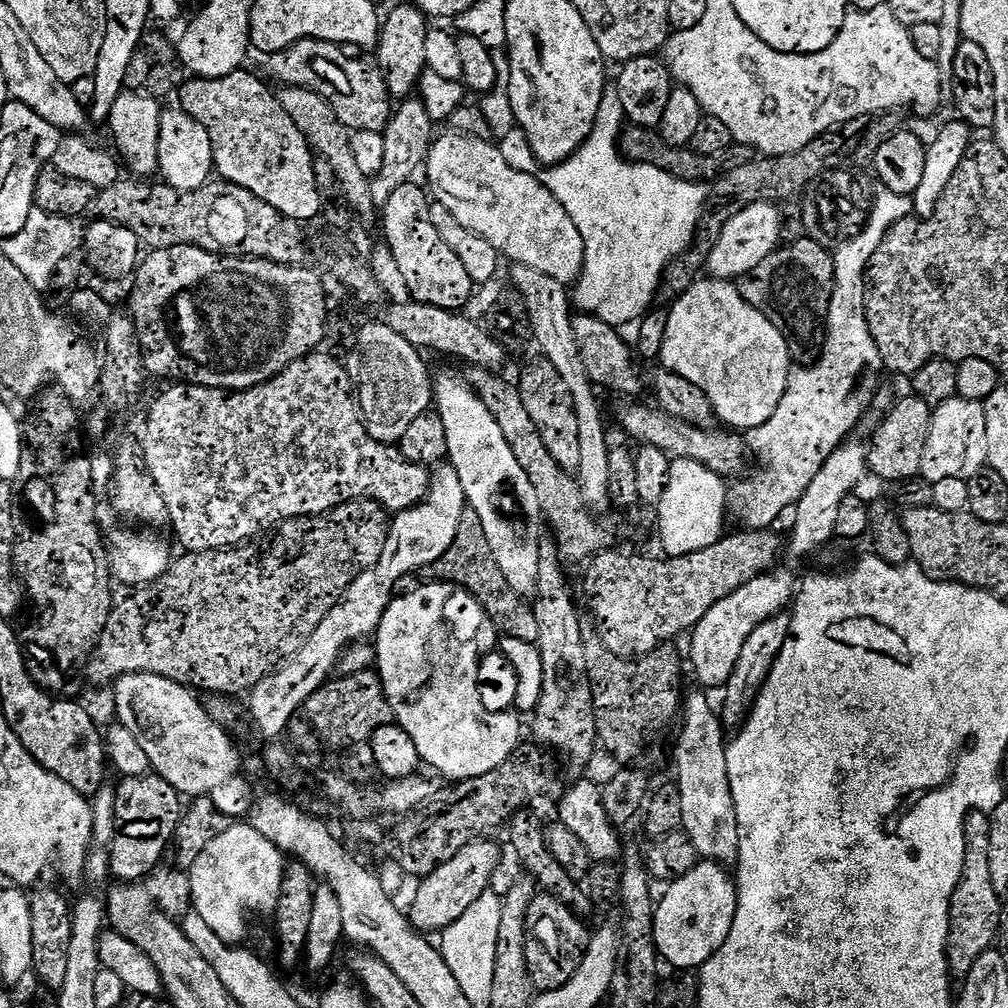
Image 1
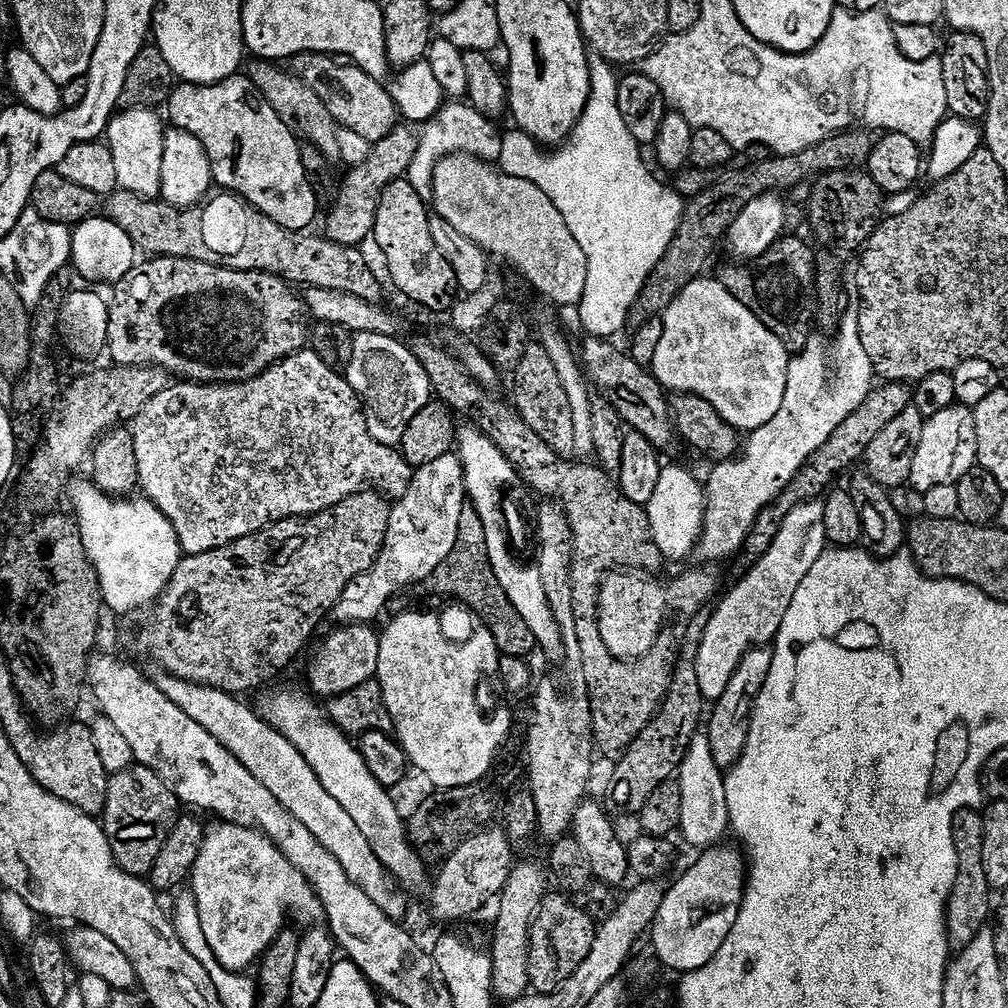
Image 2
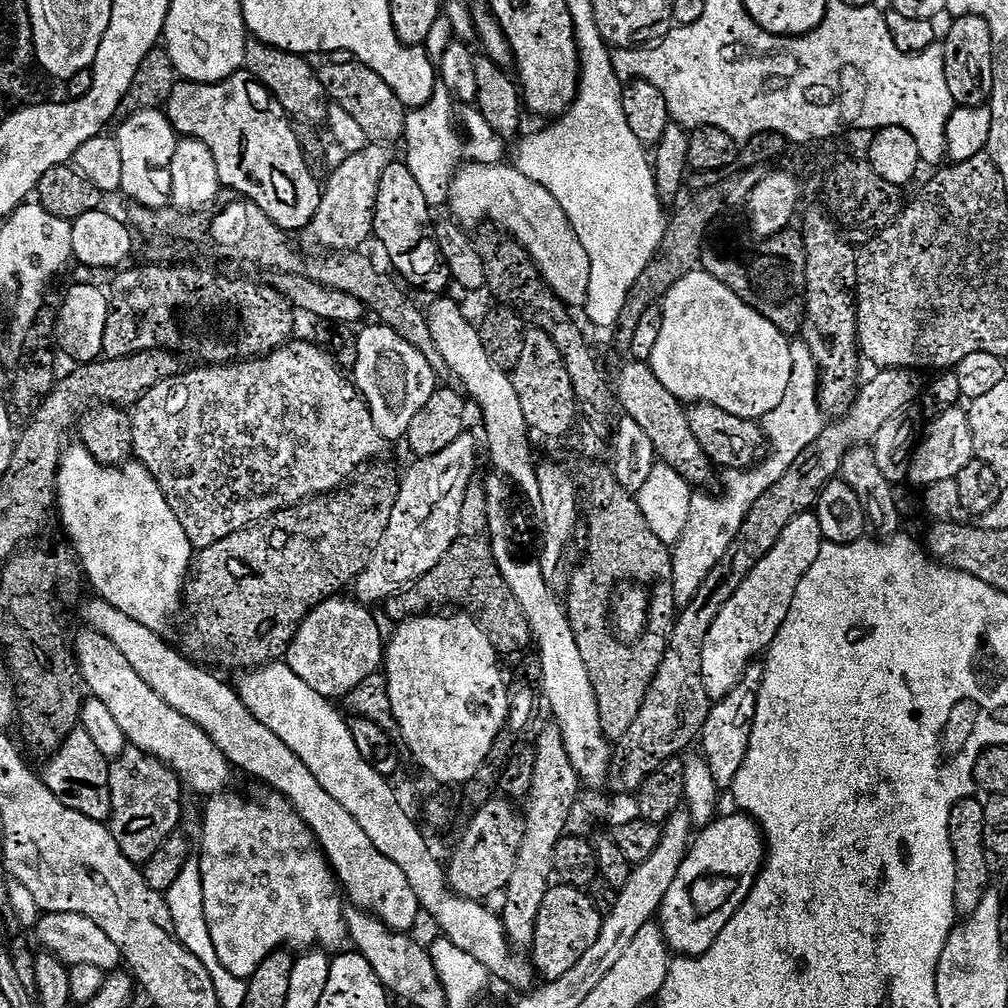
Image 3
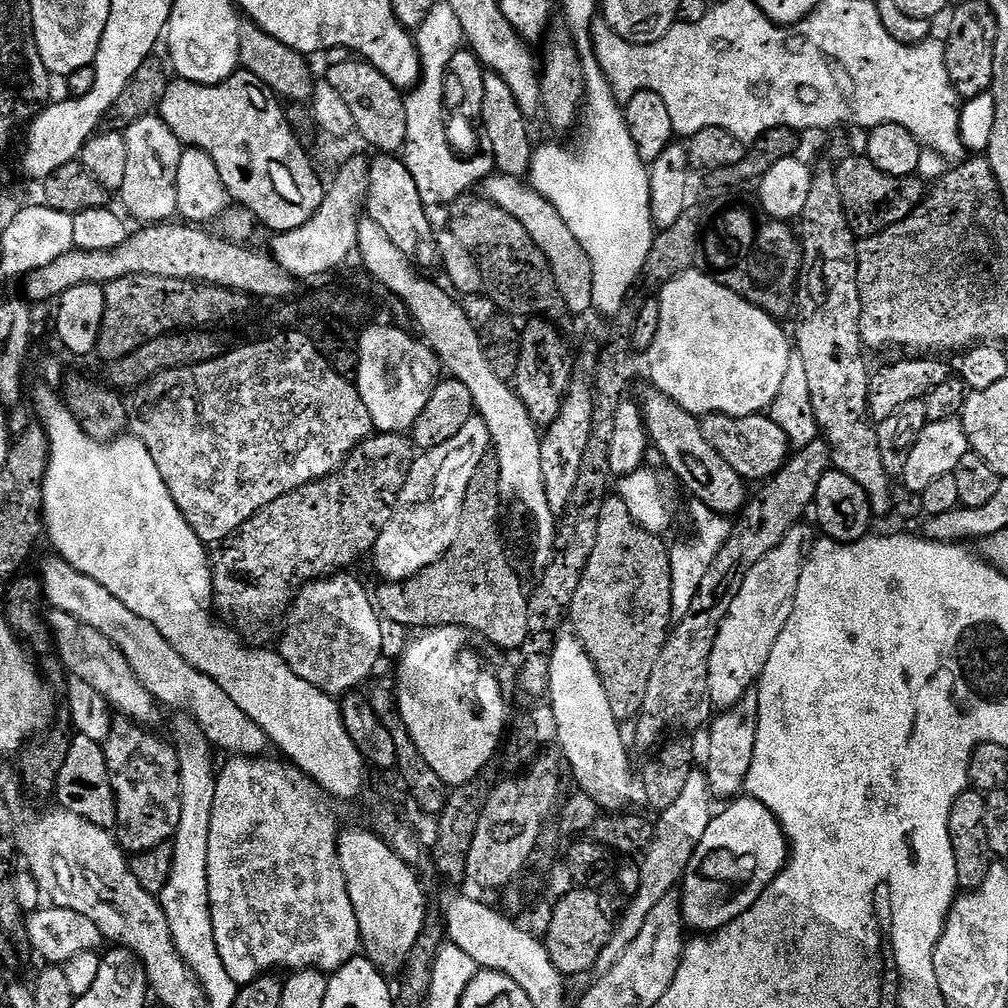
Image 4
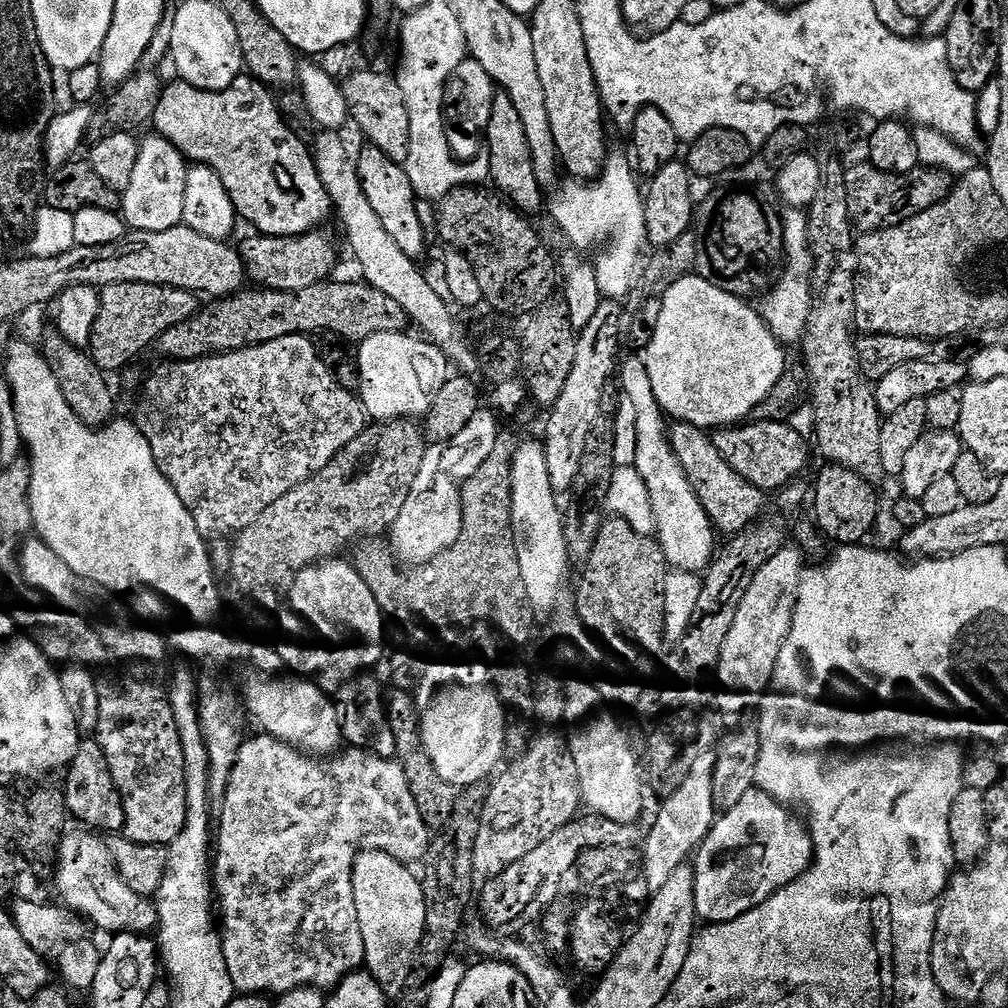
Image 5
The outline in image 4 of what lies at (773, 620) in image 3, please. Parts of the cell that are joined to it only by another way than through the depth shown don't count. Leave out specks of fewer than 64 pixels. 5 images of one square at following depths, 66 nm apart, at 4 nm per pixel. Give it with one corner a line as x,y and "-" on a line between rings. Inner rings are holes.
804,522
795,524
790,534
786,534
786,538
782,538
782,542
778,542
778,546
774,546
774,550
770,550
754,570
750,570
750,574
746,574
738,598
734,598
719,627
708,671
713,709
734,707
754,688
770,658
770,650
774,650
774,642
778,642
778,634
782,634
782,626
790,622
794,598
798,594
798,578
802,578
804,563
812,553
814,543
814,535
806,525

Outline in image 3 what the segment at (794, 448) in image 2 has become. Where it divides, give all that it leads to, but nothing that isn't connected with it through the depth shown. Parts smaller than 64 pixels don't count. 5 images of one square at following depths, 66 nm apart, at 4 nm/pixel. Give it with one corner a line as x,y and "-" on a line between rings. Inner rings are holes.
802,338
791,341
792,369
790,382
786,386
786,395
782,402
770,410
762,418
762,427
770,447
766,455
755,468
730,468
723,473
724,493
711,496
708,490
696,490
690,502
690,518
686,522
686,530
680,532
680,541
672,548
672,589
677,605
686,606
698,594
702,582
718,566
722,554
730,550
730,542
738,538
738,530
742,530
742,522
746,522
746,514
754,510
754,502
794,466
798,454
822,434
826,423
826,414
820,408
818,390
820,389
820,371
814,362
814,354
810,354
810,346

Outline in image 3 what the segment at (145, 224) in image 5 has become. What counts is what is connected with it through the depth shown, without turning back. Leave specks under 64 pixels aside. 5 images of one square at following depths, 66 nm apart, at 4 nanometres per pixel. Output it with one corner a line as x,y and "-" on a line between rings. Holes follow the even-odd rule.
161,109
135,112
114,132
118,150
122,150
122,186
120,192
141,208
166,208
172,202
172,163
178,133

